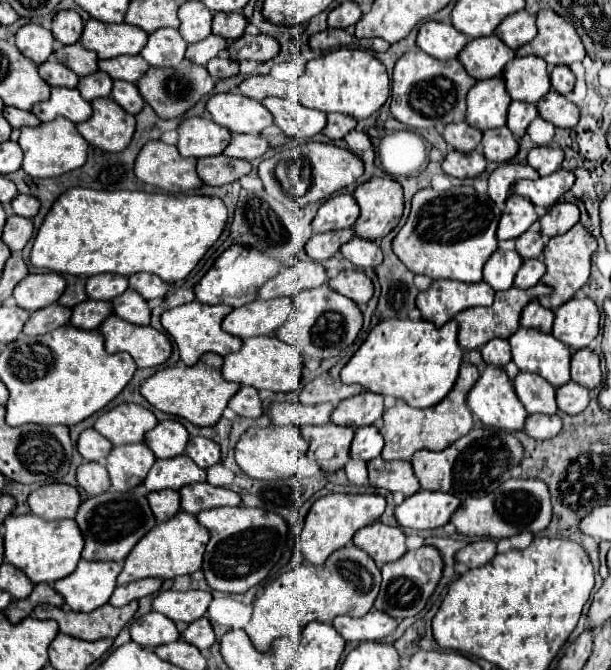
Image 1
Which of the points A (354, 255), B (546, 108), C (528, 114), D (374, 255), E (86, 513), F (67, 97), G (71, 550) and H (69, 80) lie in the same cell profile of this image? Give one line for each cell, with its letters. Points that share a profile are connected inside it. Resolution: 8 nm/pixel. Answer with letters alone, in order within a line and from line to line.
A D
B
C
E
F
G
H

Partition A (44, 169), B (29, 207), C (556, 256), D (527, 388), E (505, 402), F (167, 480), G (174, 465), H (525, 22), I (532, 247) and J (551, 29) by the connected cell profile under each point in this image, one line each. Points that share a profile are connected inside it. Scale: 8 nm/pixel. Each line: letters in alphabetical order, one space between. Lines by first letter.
A
B
C
D
E
F G
H
I
J

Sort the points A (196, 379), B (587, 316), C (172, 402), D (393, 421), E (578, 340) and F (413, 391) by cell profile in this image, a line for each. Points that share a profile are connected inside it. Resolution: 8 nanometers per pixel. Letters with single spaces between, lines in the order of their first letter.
A C
B E
D
F

